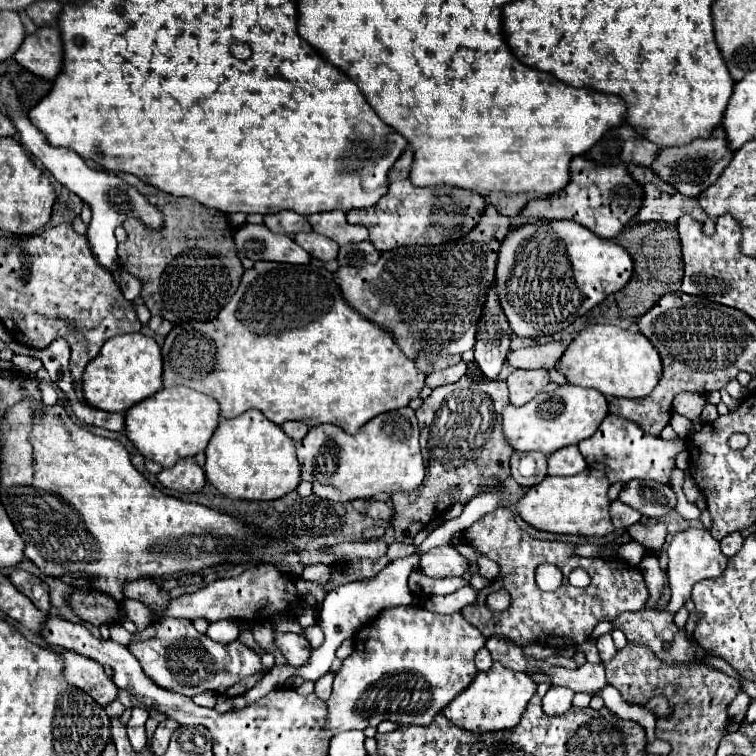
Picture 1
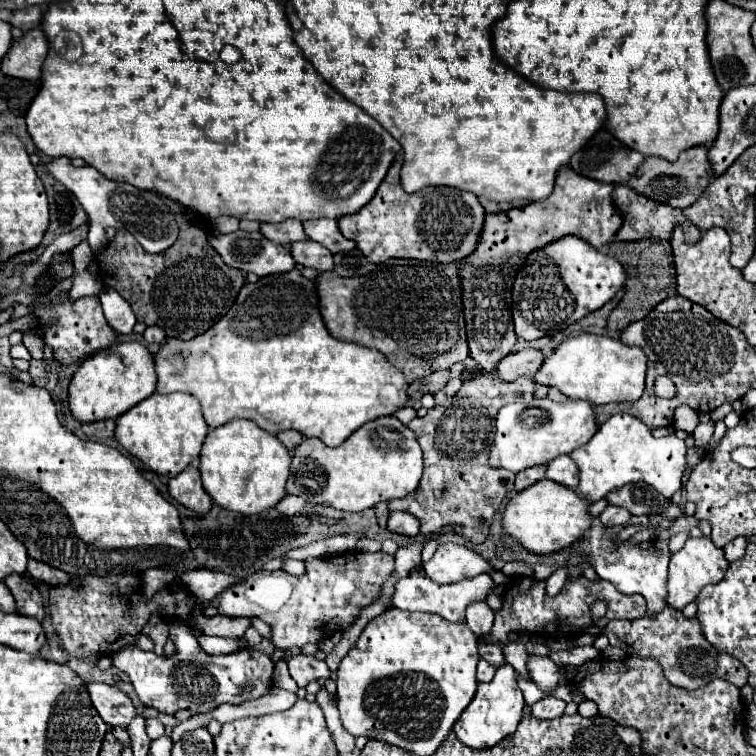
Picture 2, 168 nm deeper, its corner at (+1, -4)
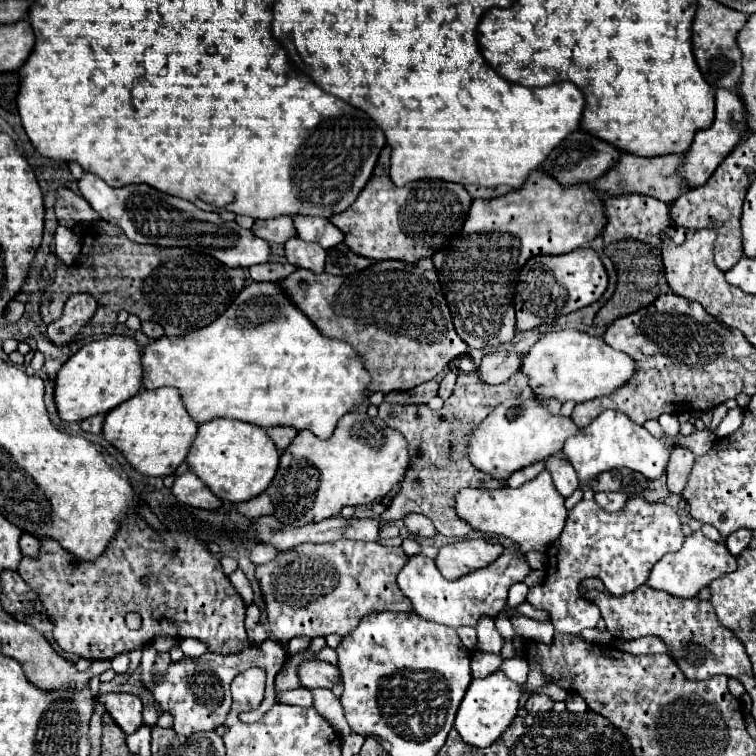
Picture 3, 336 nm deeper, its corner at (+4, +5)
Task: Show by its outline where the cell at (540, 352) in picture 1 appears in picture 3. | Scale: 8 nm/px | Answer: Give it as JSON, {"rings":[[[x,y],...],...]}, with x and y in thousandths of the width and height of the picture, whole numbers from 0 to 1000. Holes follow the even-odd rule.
{"rings":[[[672,462],[651,464],[651,467],[640,470],[640,475],[632,485],[632,493],[635,493],[638,504],[643,504],[648,509],[659,509],[659,507],[672,504],[683,491],[688,491],[690,475],[693,475],[693,470],[672,464]]]}

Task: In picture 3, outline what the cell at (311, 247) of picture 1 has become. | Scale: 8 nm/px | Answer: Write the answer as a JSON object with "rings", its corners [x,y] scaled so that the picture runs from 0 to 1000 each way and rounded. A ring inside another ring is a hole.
{"rings":[[[386,313],[378,319],[378,343],[392,353],[426,361],[429,340],[431,340],[431,332],[421,321],[407,321],[407,319],[399,319],[397,313]]]}

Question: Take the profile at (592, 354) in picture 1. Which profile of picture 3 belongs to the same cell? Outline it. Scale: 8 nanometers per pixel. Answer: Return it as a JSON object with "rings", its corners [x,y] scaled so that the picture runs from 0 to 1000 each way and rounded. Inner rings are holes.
{"rings":[[[746,435],[717,443],[696,467],[690,491],[698,496],[704,515],[709,517],[712,528],[720,530],[720,536],[728,525],[743,533],[770,533],[820,515],[841,493],[841,480],[828,467],[807,459],[796,446],[786,446],[765,435]]]}

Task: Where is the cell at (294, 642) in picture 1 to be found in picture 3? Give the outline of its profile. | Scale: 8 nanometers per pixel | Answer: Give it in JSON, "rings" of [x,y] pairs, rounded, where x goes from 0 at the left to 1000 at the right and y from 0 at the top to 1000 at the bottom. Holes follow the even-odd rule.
{"rings":[[[402,872],[394,882],[394,896],[405,911],[418,911],[418,909],[437,911],[450,896],[450,888],[442,880],[429,877],[423,872]]]}

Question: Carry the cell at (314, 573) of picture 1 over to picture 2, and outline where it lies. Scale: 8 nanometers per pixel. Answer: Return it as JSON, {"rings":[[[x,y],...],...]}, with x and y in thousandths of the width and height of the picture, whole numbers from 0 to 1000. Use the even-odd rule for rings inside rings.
{"rings":[[[377,738],[374,741],[374,749],[372,749],[377,757],[388,759],[388,762],[398,762],[403,757],[403,749],[398,741],[385,741],[385,738]]]}

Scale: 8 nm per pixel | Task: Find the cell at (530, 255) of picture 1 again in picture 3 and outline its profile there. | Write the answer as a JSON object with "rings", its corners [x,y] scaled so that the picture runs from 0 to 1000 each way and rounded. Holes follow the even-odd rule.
{"rings":[[[767,327],[746,337],[709,337],[688,358],[680,406],[685,438],[698,438],[730,427],[743,417],[791,398],[804,380],[804,361],[783,327]]]}

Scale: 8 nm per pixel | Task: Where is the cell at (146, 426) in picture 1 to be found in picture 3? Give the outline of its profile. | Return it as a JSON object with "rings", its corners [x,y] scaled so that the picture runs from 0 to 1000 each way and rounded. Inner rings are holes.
{"rings":[[[212,512],[204,517],[188,515],[167,533],[151,538],[138,557],[135,575],[156,597],[167,602],[175,618],[190,628],[217,631],[230,628],[235,615],[246,607],[249,594],[259,578],[262,560],[251,554],[241,522],[233,512]]]}

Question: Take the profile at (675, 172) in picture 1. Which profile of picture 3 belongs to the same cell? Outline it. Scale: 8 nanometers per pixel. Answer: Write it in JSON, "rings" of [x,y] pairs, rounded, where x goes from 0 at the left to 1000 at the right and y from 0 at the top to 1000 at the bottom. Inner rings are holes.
{"rings":[[[823,202],[817,216],[786,242],[786,250],[799,253],[804,258],[825,258],[825,255],[860,258],[860,261],[868,261],[868,263],[886,271],[902,255],[907,255],[913,250],[910,239],[902,237],[899,229],[894,229],[899,224],[902,213],[905,213],[905,202],[897,202],[897,205],[889,202],[889,205],[876,205],[876,208],[860,208],[860,210],[844,208],[844,205],[836,205],[836,202]]]}

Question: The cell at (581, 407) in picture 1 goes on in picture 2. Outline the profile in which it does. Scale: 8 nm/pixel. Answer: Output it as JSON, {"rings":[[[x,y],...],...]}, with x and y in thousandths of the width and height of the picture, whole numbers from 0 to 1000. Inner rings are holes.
{"rings":[[[705,526],[700,534],[671,534],[655,553],[655,579],[647,598],[647,616],[689,624],[702,616],[726,614],[742,601],[755,601],[790,571],[784,537],[774,529],[737,534],[726,526]]]}

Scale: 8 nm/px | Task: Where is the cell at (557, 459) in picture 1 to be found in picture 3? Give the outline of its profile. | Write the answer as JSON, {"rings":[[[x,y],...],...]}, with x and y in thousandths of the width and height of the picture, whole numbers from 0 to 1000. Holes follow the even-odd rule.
{"rings":[[[733,602],[733,604],[722,607],[720,615],[722,615],[722,623],[728,623],[733,644],[738,647],[738,652],[743,657],[754,657],[765,647],[762,623],[759,623],[759,618],[746,604]]]}

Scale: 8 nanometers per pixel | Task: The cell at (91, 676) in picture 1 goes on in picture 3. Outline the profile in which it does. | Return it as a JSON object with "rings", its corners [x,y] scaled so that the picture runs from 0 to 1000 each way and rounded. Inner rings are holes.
{"rings":[[[130,917],[127,930],[138,933],[140,943],[156,956],[156,962],[164,970],[175,970],[188,959],[188,927],[180,919],[172,919],[172,917]]]}

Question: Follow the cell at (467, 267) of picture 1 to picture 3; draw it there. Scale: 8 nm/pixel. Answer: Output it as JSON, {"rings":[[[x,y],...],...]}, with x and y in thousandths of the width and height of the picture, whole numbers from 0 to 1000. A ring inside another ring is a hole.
{"rings":[[[521,343],[497,345],[487,356],[479,356],[460,366],[394,356],[373,369],[373,380],[386,390],[386,398],[394,403],[394,409],[399,409],[415,425],[426,443],[452,448],[463,454],[474,467],[479,467],[481,483],[492,493],[489,517],[542,517],[550,509],[574,501],[598,475],[614,470],[619,462],[619,456],[606,446],[601,435],[601,425],[577,364],[577,353],[569,343],[558,343],[553,351]]]}

